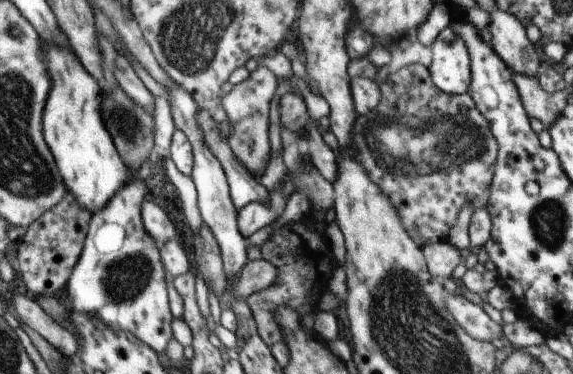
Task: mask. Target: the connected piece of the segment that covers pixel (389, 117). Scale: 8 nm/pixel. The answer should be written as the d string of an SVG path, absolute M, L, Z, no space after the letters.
M415 63L404 66L397 72L389 73L385 80L380 84L381 102L375 109L375 112L369 114L369 120L367 114L362 114L363 118L359 118L359 122L355 121L355 134L351 133L351 148L352 153L355 153L355 158L361 162L365 170L368 172L368 177L376 185L380 186L380 189L391 199L392 205L398 210L400 214L404 229L407 234L420 246L424 247L430 244L446 242L449 238L449 230L457 223L457 216L459 210L465 204L465 202L471 202L475 209L485 207L488 203L490 195L490 186L494 175L494 162L498 155L498 144L495 137L489 130L489 123L485 120L485 117L477 110L473 98L469 96L469 93L463 93L460 95L450 95L442 90L439 90L437 86L433 84L428 67L425 65Z

